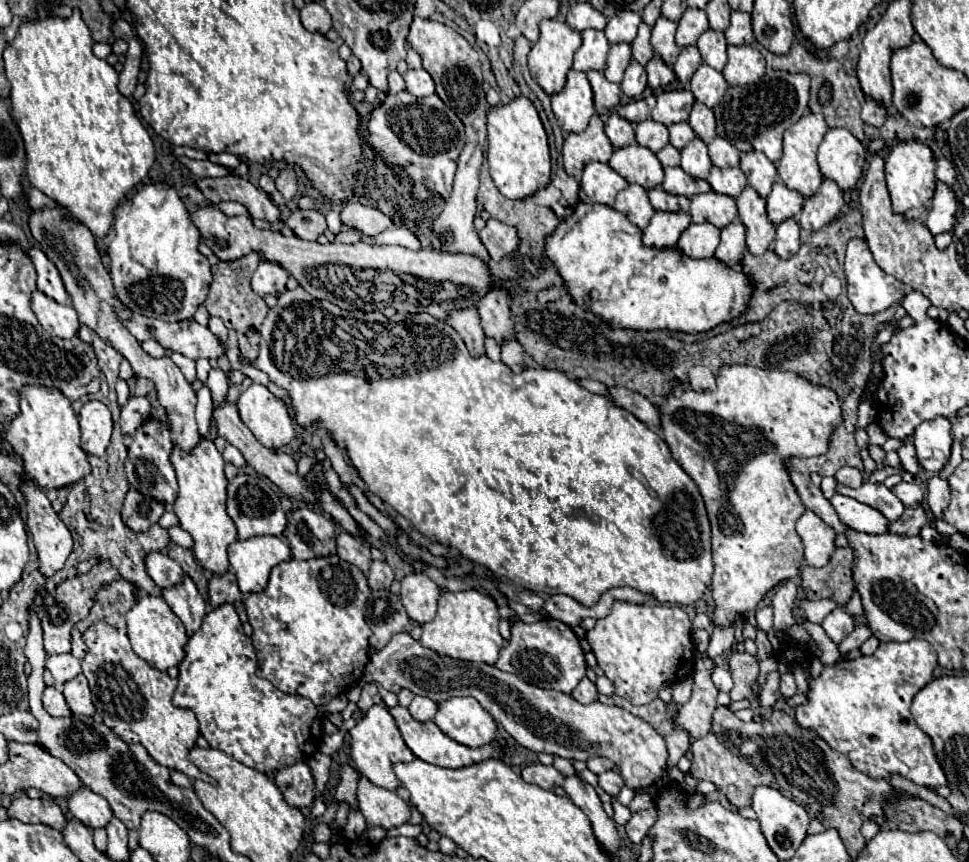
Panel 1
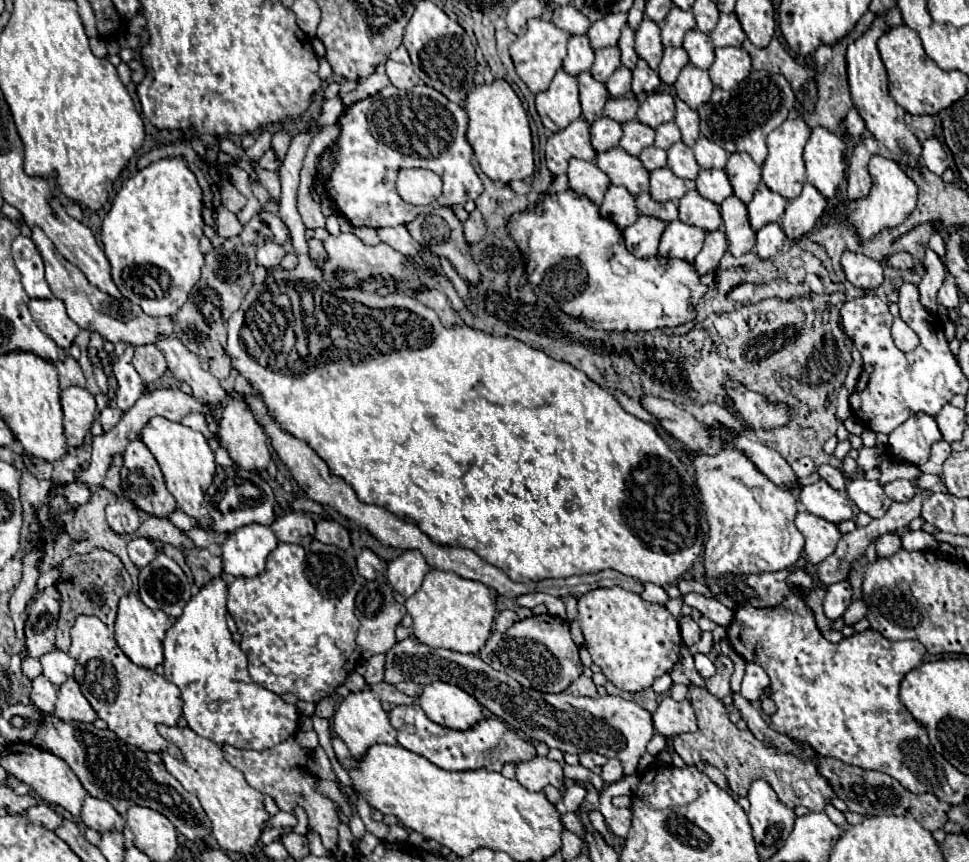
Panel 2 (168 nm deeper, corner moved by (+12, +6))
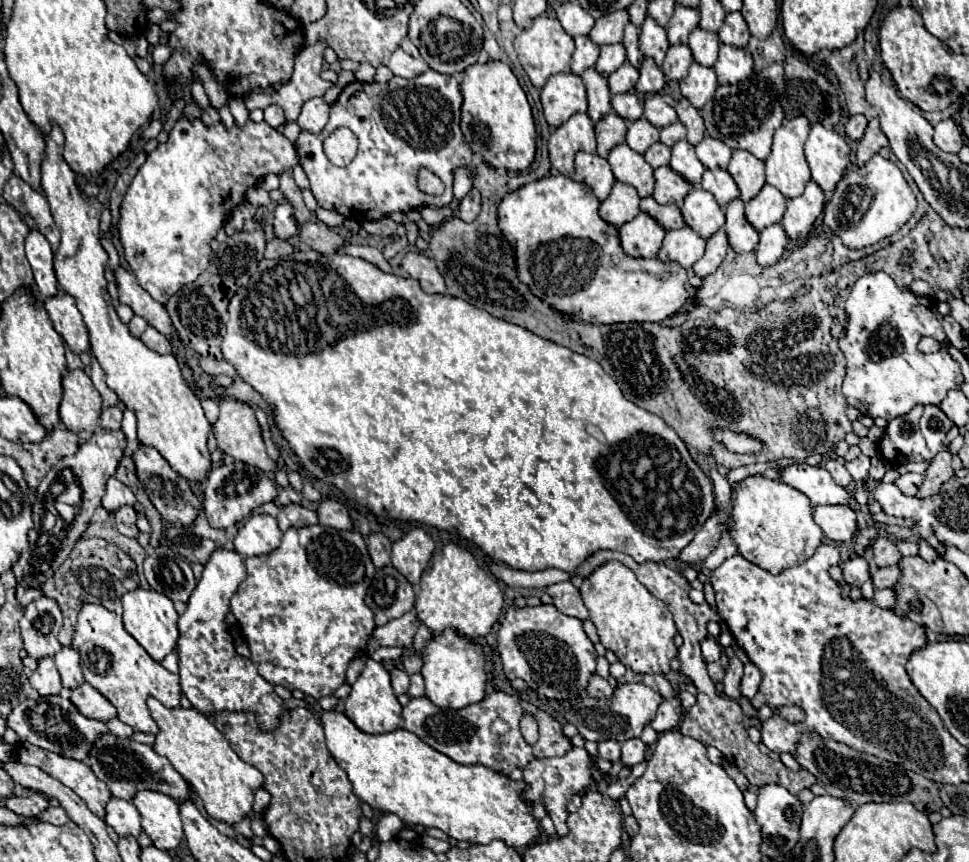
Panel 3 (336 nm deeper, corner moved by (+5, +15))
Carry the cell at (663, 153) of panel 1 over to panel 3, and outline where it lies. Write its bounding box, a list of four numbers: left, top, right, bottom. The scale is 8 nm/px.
[643,142,671,168]

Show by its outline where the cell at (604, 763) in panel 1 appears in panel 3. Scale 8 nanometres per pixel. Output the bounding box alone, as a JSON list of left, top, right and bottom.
[599,742,621,762]

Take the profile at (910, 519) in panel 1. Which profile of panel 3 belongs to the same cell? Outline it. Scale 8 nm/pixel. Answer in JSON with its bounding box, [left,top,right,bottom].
[871,538,901,566]

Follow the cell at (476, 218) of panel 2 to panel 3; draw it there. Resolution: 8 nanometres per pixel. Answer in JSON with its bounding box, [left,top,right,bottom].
[459,190,481,222]

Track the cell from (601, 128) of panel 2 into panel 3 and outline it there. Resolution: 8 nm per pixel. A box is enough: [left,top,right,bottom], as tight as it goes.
[595,112,627,158]

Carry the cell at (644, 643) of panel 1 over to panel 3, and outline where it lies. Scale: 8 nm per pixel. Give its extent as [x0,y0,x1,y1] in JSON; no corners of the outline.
[581,562,677,674]

